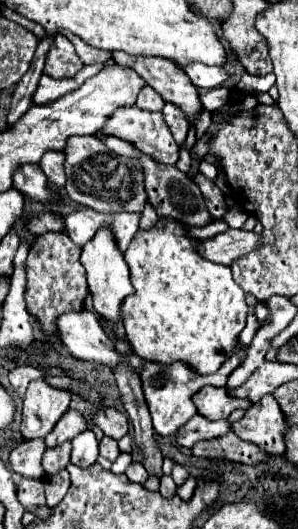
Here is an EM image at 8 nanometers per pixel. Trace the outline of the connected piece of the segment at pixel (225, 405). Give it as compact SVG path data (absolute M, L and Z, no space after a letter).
M207 386L207 388L199 390L195 394L193 402L197 406L197 414L203 414L205 418L211 418L211 420L227 418L233 410L237 410L237 408L247 410L251 406L249 400L233 398L225 392L225 388L215 388L215 386Z

